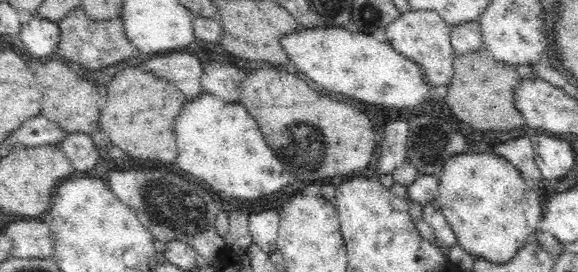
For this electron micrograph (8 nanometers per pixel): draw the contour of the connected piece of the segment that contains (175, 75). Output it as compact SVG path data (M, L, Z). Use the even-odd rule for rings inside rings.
M178 51L150 57L148 59L148 71L156 77L164 77L170 83L174 83L186 99L194 99L202 93L200 87L204 63L190 53Z

